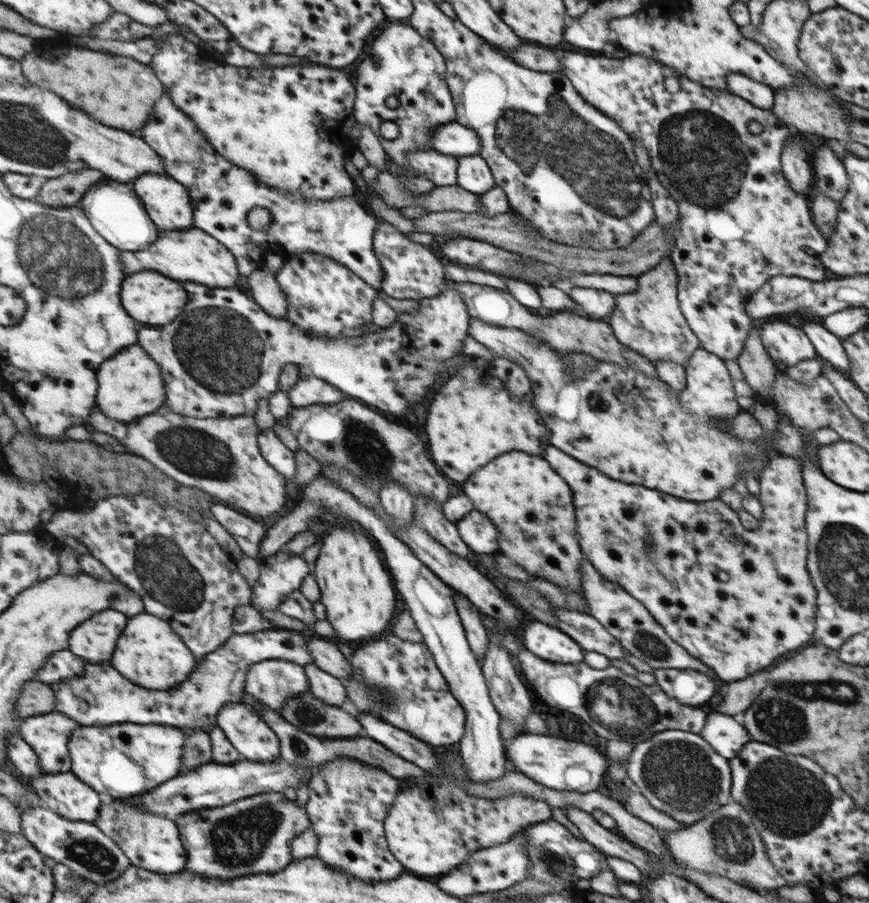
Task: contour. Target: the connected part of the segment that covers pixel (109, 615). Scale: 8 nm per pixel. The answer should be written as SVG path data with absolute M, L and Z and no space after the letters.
M99 612L71 634L69 650L93 664L111 660L125 626L127 616L123 612Z

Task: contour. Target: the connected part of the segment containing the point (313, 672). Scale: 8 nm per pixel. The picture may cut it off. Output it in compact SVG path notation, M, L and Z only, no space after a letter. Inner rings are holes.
M315 663L305 665L309 682L311 682L311 692L321 701L327 704L346 707L347 688L340 678L325 672Z

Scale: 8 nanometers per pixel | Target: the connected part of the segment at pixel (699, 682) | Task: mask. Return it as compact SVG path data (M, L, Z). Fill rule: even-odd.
M661 668L654 669L652 674L657 686L681 704L703 704L717 691L713 680L697 670Z

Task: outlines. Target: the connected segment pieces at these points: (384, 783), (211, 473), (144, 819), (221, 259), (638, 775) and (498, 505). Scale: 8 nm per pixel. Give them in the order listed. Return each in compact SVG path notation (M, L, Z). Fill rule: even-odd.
M337 758L316 769L309 782L310 799L306 805L313 829L319 836L316 856L321 857L329 867L344 872L346 878L365 883L391 880L401 874L403 868L399 866L400 861L392 855L384 836L384 818L403 784L402 780L389 775L389 772L352 758Z
M99 404L91 410L89 421L98 431L115 437L131 454L145 457L181 485L205 490L221 500L243 508L245 514L273 518L287 510L287 482L261 454L259 428L251 416L233 418L191 418L175 414L165 406L133 422L109 418Z
M129 798L103 804L94 823L117 841L135 866L149 868L151 872L181 872L187 866L189 856L176 821L145 812L145 808L135 808Z
M197 226L173 231L161 230L157 242L149 245L148 249L121 251L121 262L125 266L123 272L126 278L137 272L153 270L173 280L191 280L211 288L236 287L241 274L235 254L220 240Z
M661 731L651 735L647 740L633 745L633 750L625 764L625 780L637 791L643 794L643 798L659 812L667 813L667 815L672 816L673 819L681 821L685 824L691 824L697 822L698 820L704 819L709 813L716 811L717 808L727 804L732 800L731 795L731 766L729 766L728 761L721 756L718 756L717 752L707 744L703 737L685 731Z
M505 452L493 460L493 464L485 464L481 472L473 472L473 480L463 482L463 494L471 500L473 509L489 518L500 533L500 547L497 553L502 554L529 572L529 575L543 577L545 581L561 587L563 591L571 591L581 595L585 601L585 609L590 611L588 601L581 588L582 554L577 543L575 518L573 515L572 495L568 485L549 466L547 460L540 456L531 456L525 452Z

